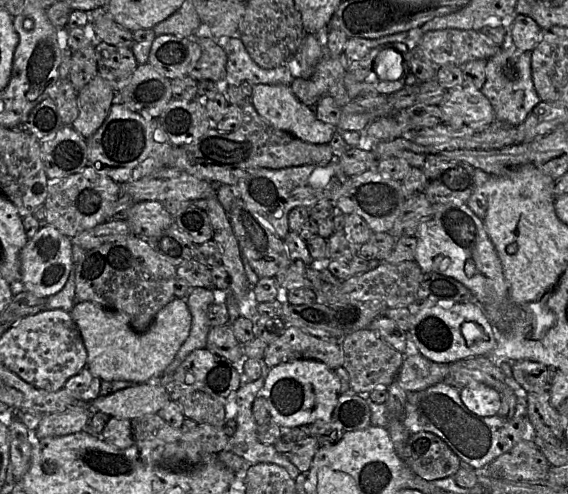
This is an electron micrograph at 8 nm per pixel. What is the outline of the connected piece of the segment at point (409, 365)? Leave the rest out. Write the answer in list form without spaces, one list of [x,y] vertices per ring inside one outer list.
[[[420,354],[404,357],[395,380],[408,393],[421,391],[445,382],[450,375],[450,365],[432,362]]]

